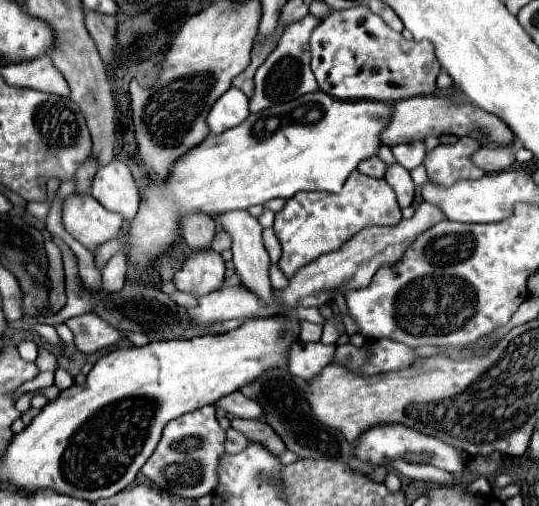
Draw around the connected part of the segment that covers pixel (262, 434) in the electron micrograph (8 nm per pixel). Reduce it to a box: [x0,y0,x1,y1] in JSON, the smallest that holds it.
[231,419,285,455]

